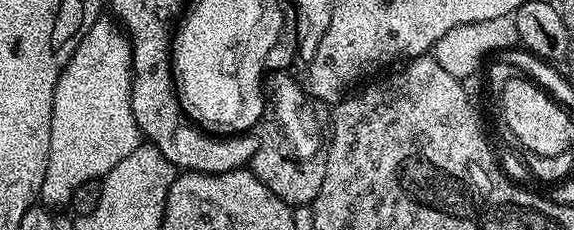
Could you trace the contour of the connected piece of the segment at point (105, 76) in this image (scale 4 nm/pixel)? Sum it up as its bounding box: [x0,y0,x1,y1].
[41,19,133,205]

